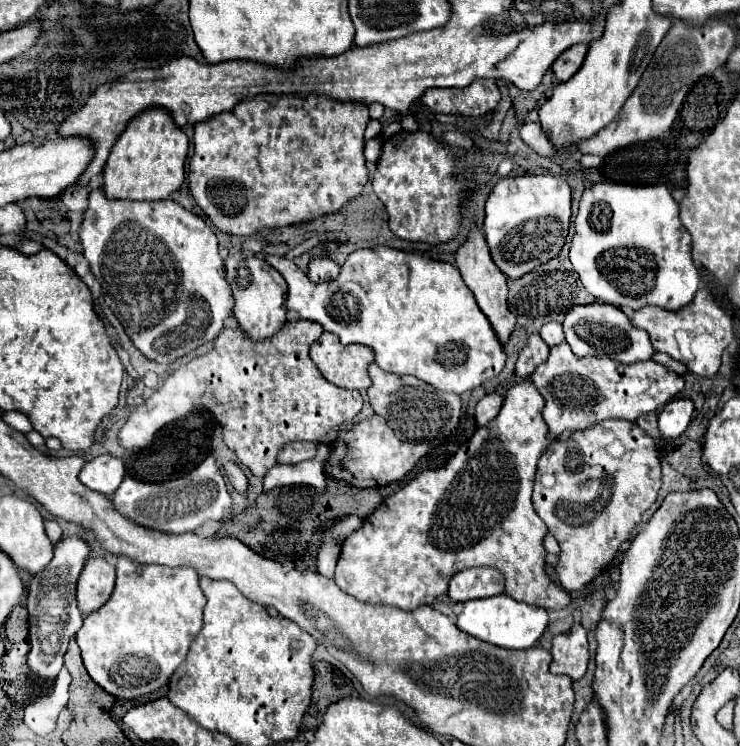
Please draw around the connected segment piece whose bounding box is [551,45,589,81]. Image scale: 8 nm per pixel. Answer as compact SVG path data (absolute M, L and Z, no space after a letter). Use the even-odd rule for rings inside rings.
M577 45L577 47L569 47L569 51L565 51L565 55L559 55L551 67L555 77L559 81L569 81L571 75L575 75L575 71L583 65L587 49L589 49L589 45Z

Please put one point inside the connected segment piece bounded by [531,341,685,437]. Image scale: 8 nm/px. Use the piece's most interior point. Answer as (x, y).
(578, 392)

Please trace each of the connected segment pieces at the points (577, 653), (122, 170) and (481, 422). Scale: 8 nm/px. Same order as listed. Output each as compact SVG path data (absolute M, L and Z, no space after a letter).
M573 623L567 633L561 633L553 639L551 647L553 663L551 673L569 675L573 681L581 679L587 671L589 661L589 645L587 645L587 631L581 623Z
M149 107L135 115L111 149L103 169L103 191L113 199L157 201L167 199L185 179L185 157L189 149L187 135L175 125L165 107Z
M497 393L485 395L475 407L475 423L477 423L477 427L485 427L491 419L495 419L495 415L501 409L501 405L503 405L503 397L501 395L497 395Z

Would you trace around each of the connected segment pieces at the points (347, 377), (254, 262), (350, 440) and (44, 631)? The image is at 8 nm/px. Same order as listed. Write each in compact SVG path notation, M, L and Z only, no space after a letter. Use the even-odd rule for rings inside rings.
M323 333L311 345L311 359L321 375L337 387L367 389L371 385L367 367L373 361L373 349L367 345L343 345L337 335Z
M243 253L229 255L225 259L225 271L227 271L227 283L231 285L235 299L233 317L237 319L239 329L245 333L245 337L253 341L265 341L273 337L285 323L287 313L285 279L257 255L243 255Z
M373 415L371 419L361 421L351 431L345 431L337 437L335 447L325 463L325 473L335 479L343 479L353 487L379 487L403 479L403 475L409 473L427 451L427 445L399 441L387 421L379 415Z
M65 537L55 545L55 557L45 571L37 573L29 585L27 611L29 611L29 645L27 667L31 677L31 693L41 699L51 693L51 687L63 667L63 655L67 651L69 639L83 625L83 615L75 599L75 583L87 561L89 547L77 537Z

